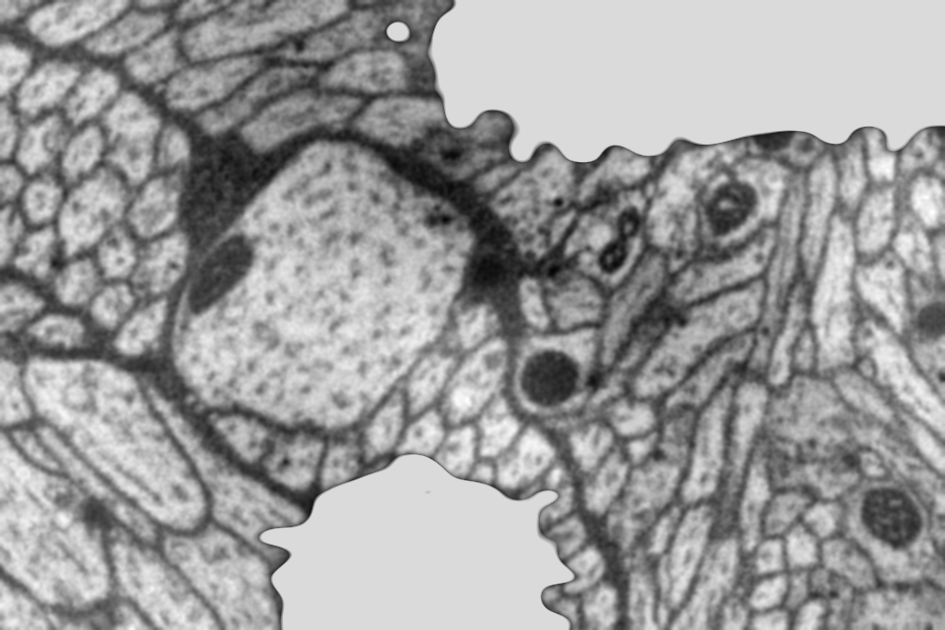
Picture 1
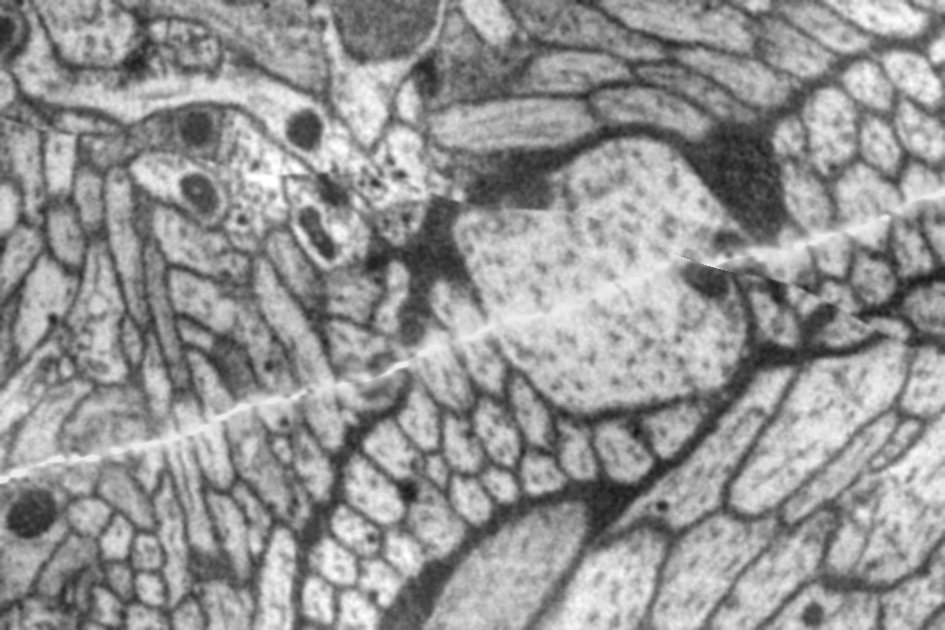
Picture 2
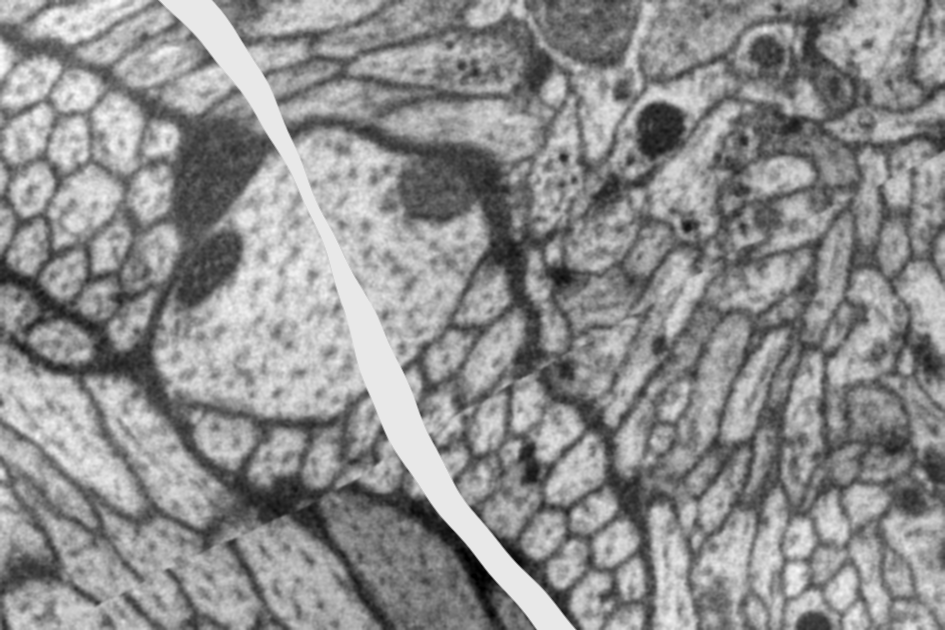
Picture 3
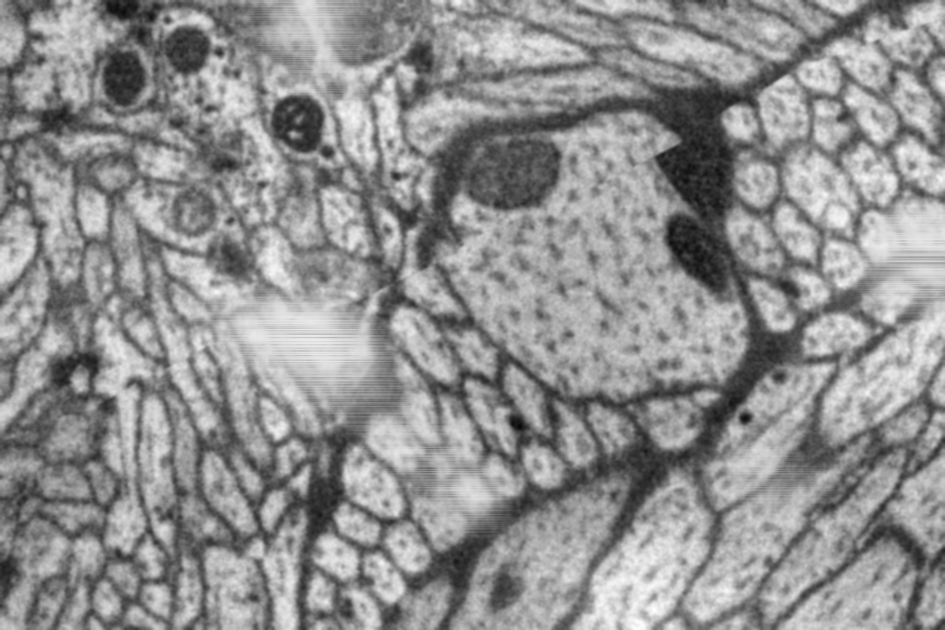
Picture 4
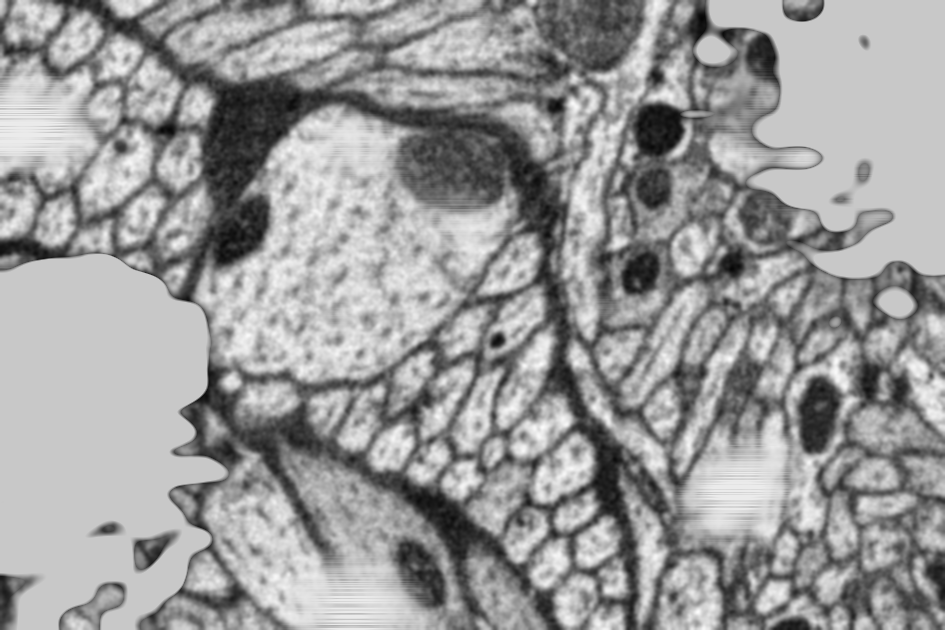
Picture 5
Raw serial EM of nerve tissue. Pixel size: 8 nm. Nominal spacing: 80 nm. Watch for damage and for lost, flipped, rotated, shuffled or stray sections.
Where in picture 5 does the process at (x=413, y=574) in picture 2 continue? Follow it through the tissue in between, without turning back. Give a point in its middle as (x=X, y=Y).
(x=528, y=530)

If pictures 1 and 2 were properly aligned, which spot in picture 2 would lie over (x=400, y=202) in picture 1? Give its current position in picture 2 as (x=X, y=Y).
(x=568, y=204)

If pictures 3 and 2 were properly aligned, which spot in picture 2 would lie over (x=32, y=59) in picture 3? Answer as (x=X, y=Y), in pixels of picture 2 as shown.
(x=904, y=42)

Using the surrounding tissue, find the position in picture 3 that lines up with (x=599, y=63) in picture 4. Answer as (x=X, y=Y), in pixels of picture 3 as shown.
(x=354, y=72)

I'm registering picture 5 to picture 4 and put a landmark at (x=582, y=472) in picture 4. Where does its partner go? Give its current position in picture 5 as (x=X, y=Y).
(x=348, y=465)

